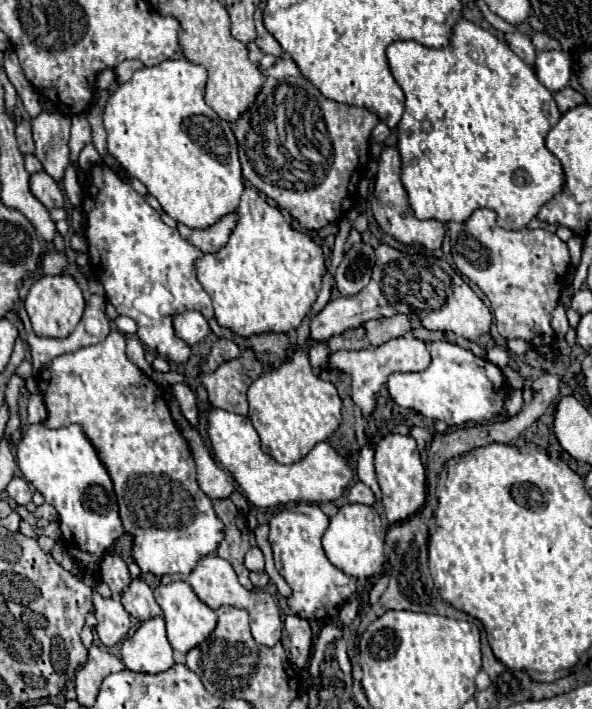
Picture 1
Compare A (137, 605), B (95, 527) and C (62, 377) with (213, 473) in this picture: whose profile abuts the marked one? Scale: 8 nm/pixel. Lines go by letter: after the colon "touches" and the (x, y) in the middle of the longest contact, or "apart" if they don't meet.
A: apart
B: apart
C: touches (194, 464)

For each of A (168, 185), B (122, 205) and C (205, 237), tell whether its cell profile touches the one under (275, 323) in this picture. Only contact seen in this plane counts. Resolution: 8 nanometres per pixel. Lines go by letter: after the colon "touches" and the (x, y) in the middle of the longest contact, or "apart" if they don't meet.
A: touches (240, 197)
B: touches (202, 285)
C: touches (228, 238)

